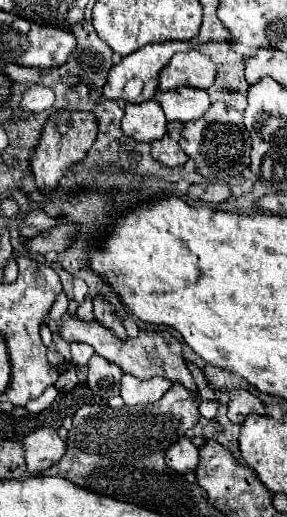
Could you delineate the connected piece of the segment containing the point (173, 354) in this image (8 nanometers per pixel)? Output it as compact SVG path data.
M65 313L61 319L57 321L49 321L49 329L53 335L59 335L61 339L73 343L87 343L95 349L97 355L113 361L115 365L119 365L123 369L123 373L131 373L139 379L151 379L155 375L165 377L169 381L179 381L183 383L189 391L197 393L195 383L191 373L185 367L185 359L181 355L181 345L177 339L119 339L117 335L113 335L111 331L107 331L107 327L103 327L99 321L81 321L77 315Z

